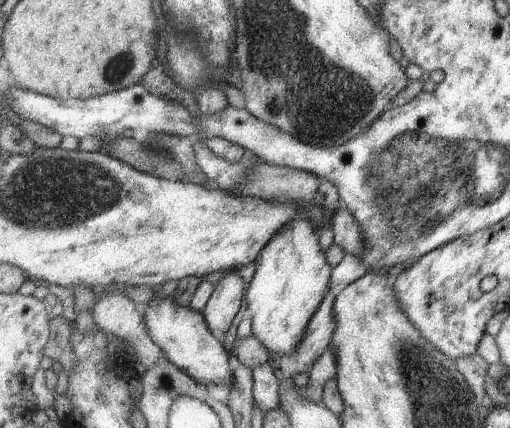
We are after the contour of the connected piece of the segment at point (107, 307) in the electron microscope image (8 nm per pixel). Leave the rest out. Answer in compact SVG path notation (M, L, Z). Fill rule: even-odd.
M107 286L100 296L96 297L92 310L93 320L97 327L108 334L125 339L136 352L141 364L151 368L160 358L165 358L163 351L151 340L146 324L145 313L139 305L123 293L117 286Z

